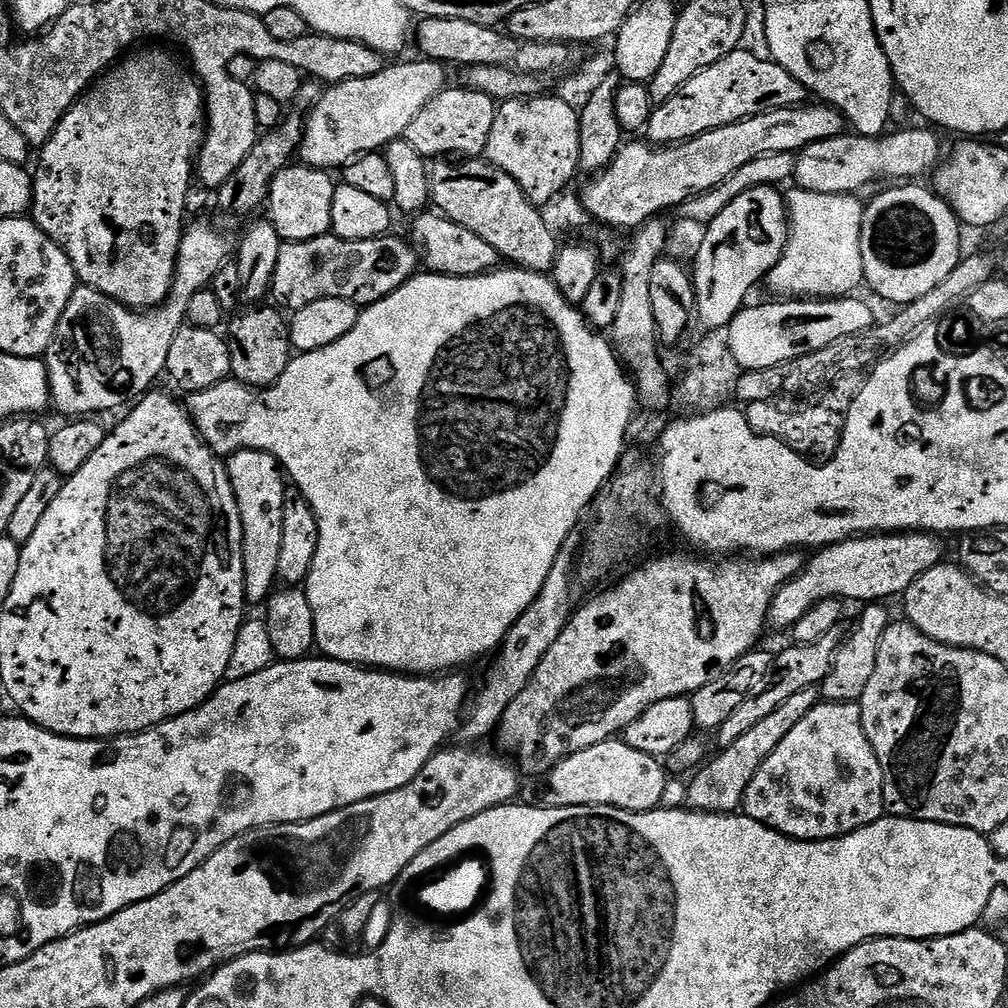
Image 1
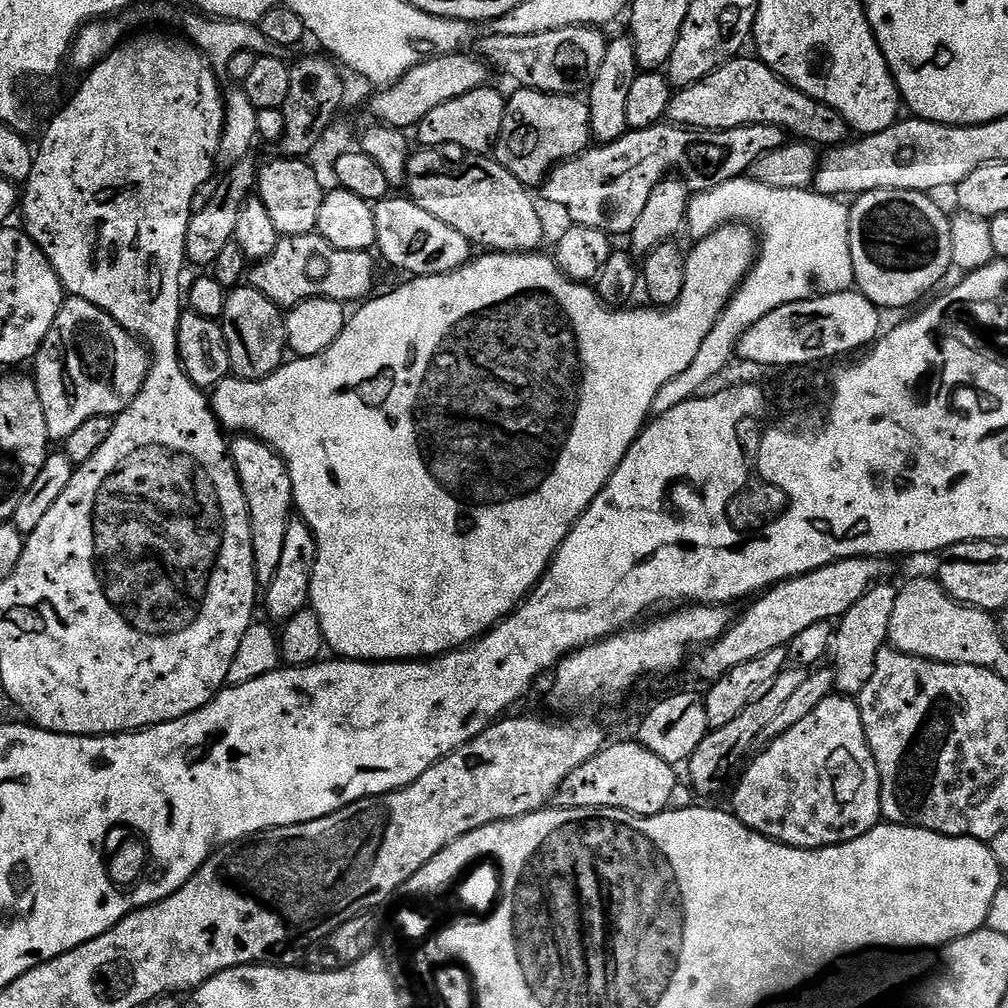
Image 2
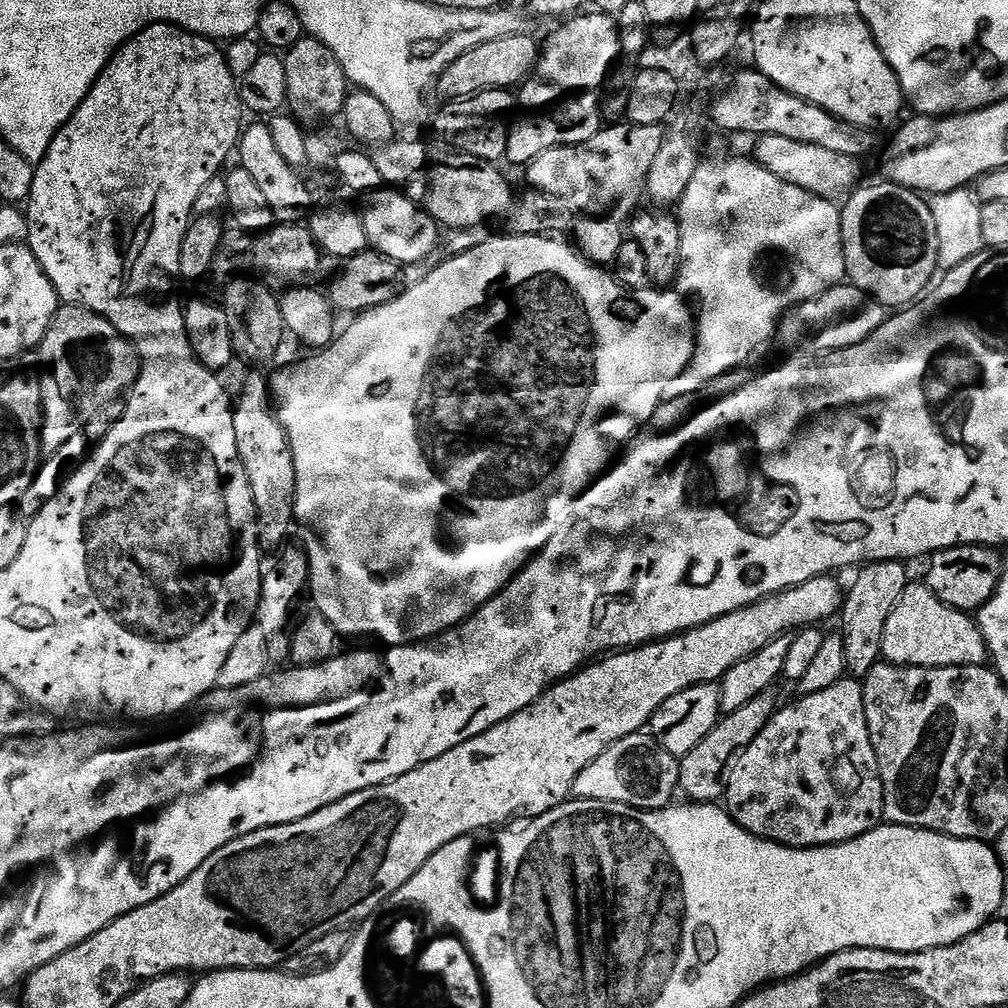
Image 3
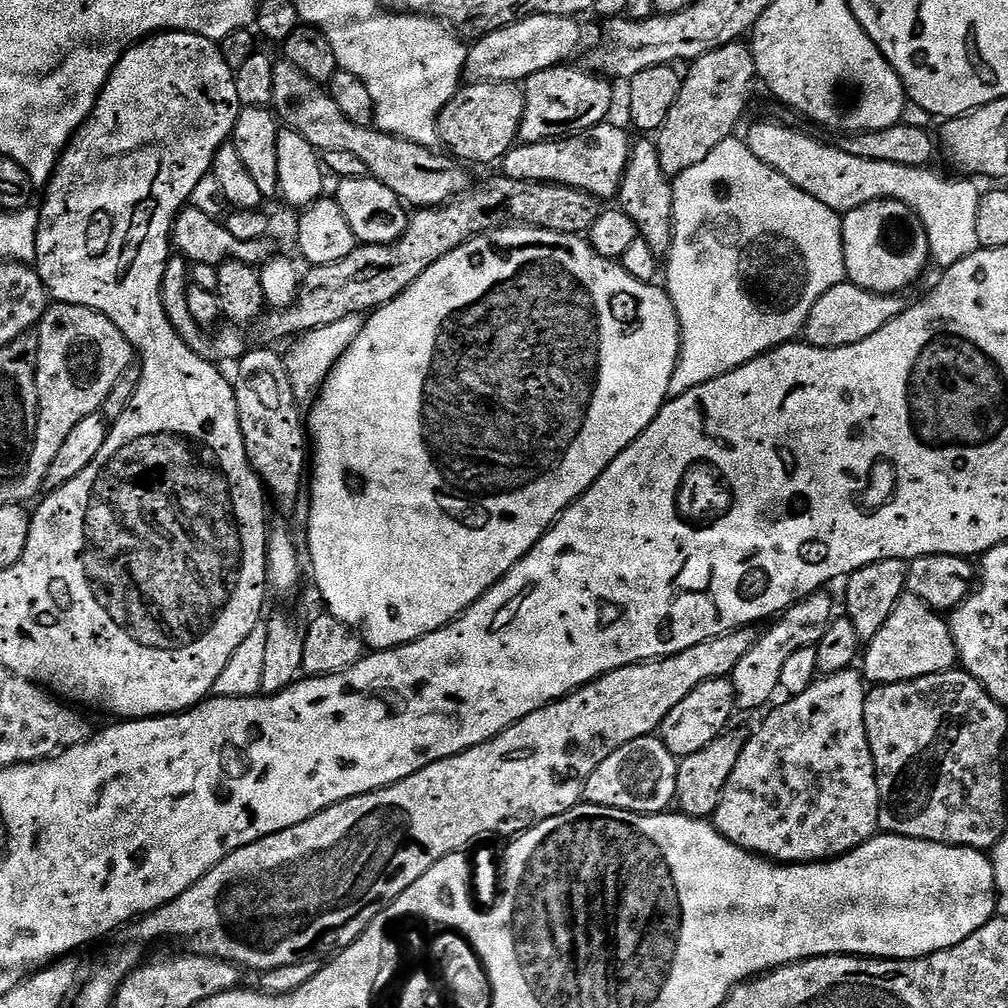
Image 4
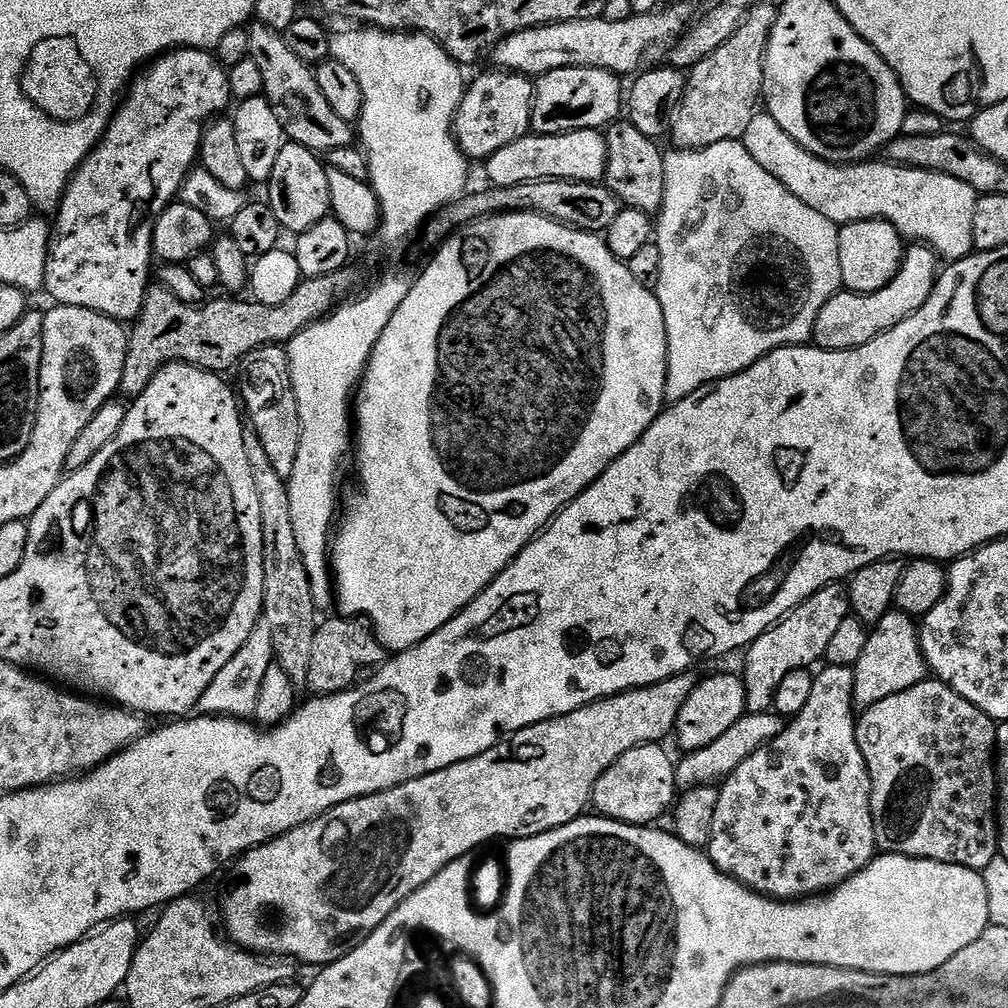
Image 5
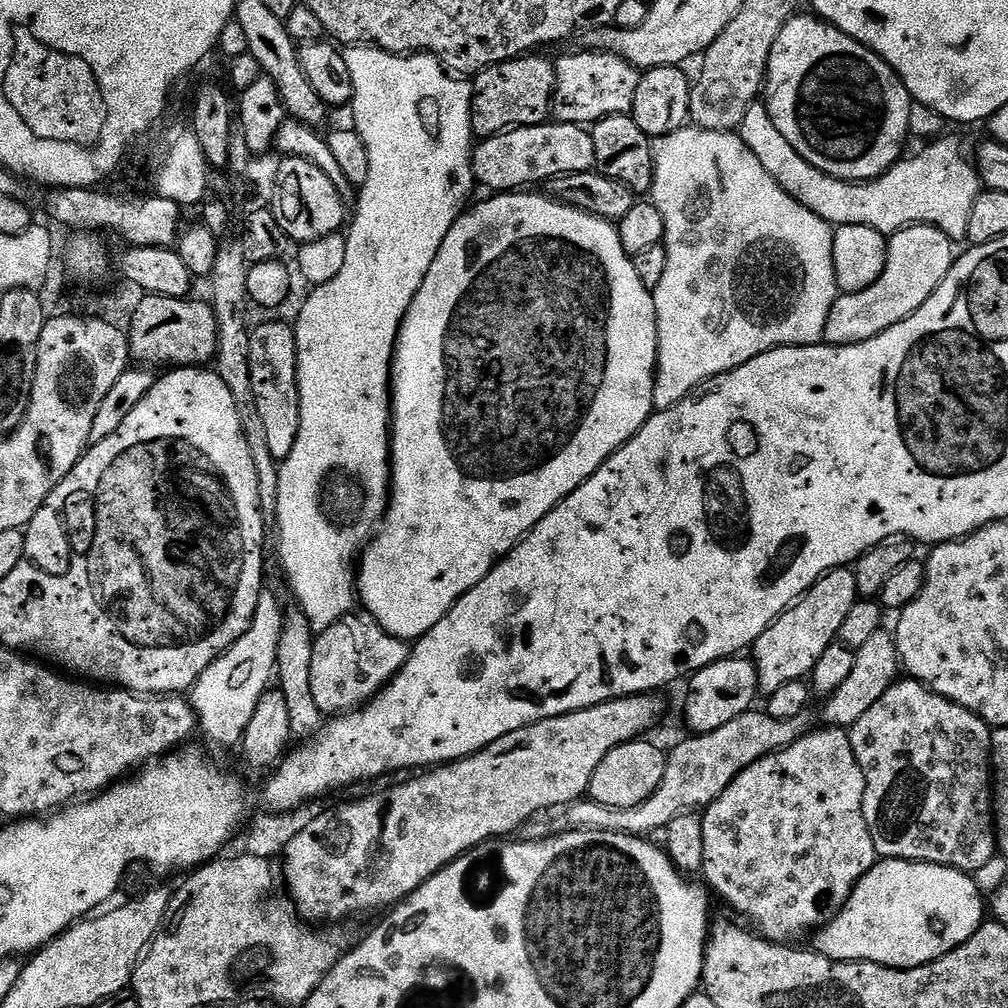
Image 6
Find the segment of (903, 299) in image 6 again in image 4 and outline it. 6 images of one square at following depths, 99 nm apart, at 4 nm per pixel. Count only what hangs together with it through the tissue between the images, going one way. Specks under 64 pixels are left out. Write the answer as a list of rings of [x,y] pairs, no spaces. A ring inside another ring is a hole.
[[[845,282],[834,286],[830,290],[826,290],[826,294],[822,294],[818,298],[818,302],[814,306],[814,310],[808,315],[808,323],[806,325],[806,340],[816,348],[845,348],[854,342],[862,342],[862,338],[870,338],[870,334],[874,334],[878,330],[882,330],[882,326],[886,326],[886,322],[890,322],[896,316],[904,313],[905,301],[900,301],[899,295],[882,296],[879,292],[865,292],[864,289],[851,282]]]

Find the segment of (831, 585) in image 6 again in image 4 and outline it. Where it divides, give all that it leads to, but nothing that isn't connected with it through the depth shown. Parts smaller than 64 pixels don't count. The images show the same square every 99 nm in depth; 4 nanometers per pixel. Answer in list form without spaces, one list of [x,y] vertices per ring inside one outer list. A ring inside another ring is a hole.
[[[824,590],[813,592],[808,599],[793,604],[775,623],[768,626],[773,628],[766,629],[764,633],[761,631],[757,635],[754,646],[750,646],[746,658],[742,658],[738,666],[734,666],[730,679],[736,695],[736,707],[741,713],[752,712],[763,704],[771,705],[772,695],[781,691],[780,679],[782,670],[786,667],[786,661],[797,650],[815,648],[822,634],[826,634],[828,625],[834,619],[832,600],[826,593],[827,591]]]

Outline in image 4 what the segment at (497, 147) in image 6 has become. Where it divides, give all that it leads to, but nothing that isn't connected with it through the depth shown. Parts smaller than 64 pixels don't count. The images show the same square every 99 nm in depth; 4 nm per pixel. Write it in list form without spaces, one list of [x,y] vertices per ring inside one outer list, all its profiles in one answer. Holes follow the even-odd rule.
[[[605,122],[577,136],[563,140],[543,140],[537,144],[517,143],[504,156],[503,175],[518,178],[522,182],[546,182],[584,190],[597,196],[602,202],[615,197],[632,153],[633,137],[628,137],[618,125]]]

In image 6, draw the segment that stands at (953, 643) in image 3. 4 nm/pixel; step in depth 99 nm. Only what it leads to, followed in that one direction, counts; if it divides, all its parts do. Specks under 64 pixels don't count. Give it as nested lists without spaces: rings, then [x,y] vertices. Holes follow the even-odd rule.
[[[882,630],[873,634],[866,643],[855,649],[855,654],[850,678],[846,678],[846,682],[842,682],[842,686],[838,686],[838,690],[825,699],[828,700],[824,704],[825,725],[851,730],[858,718],[862,718],[862,714],[866,714],[866,710],[870,710],[870,706],[874,706],[874,702],[878,702],[878,698],[882,698],[882,694],[886,694],[886,690],[890,690],[901,675],[900,655],[896,649],[895,635],[891,631]]]

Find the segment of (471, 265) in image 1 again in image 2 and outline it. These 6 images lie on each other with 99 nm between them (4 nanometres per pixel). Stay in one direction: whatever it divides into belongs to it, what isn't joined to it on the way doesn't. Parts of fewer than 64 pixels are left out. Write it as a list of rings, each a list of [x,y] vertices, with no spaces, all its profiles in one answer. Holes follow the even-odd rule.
[[[396,194],[375,205],[374,226],[378,226],[376,248],[396,268],[409,272],[409,277],[441,276],[456,272],[474,256],[474,245],[454,226],[446,226],[427,210],[422,210],[411,198]]]

